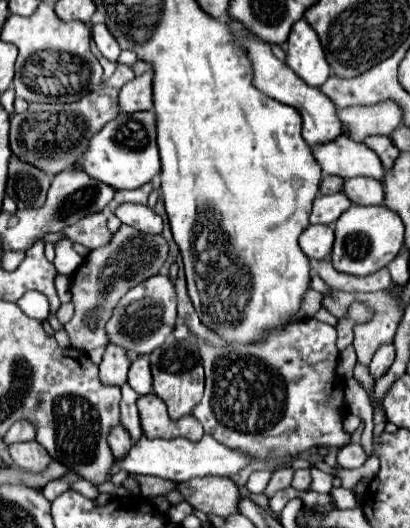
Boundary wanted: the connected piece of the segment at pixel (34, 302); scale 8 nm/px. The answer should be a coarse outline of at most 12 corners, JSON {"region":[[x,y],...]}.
{"region":[[27,292],[19,300],[27,316],[45,320],[49,300],[41,292]]}

